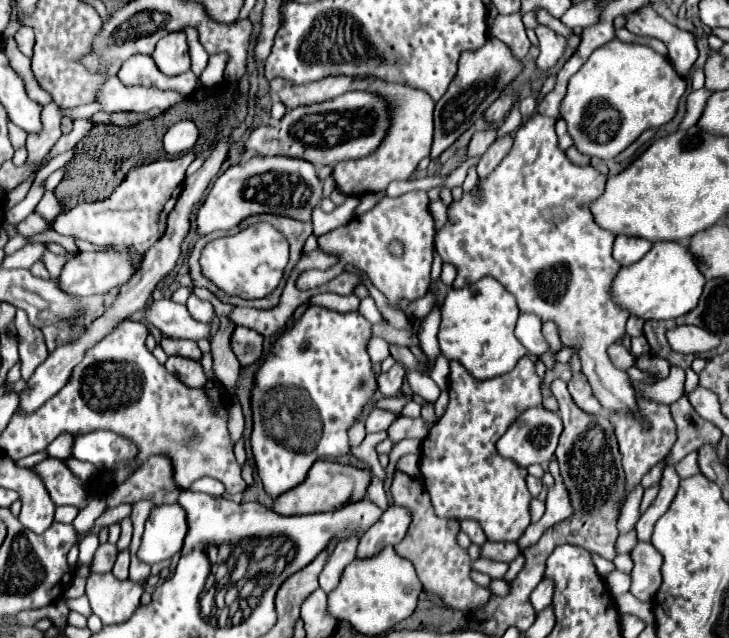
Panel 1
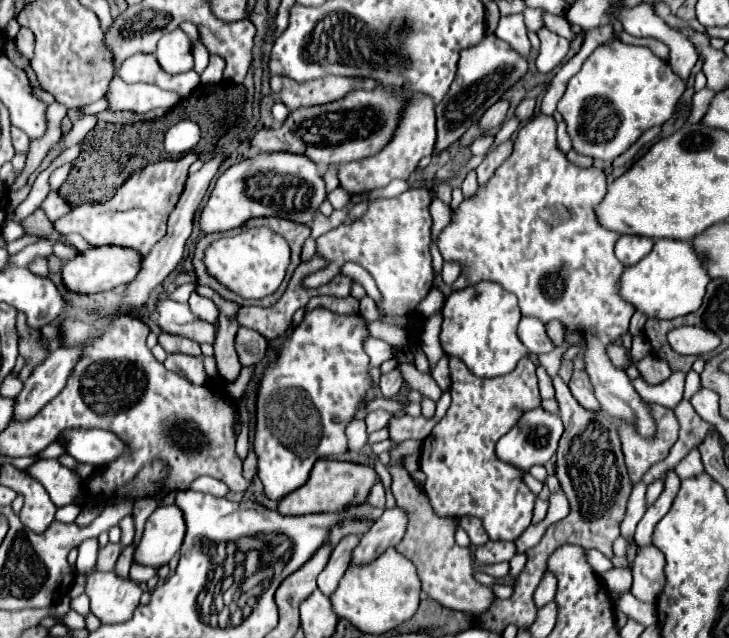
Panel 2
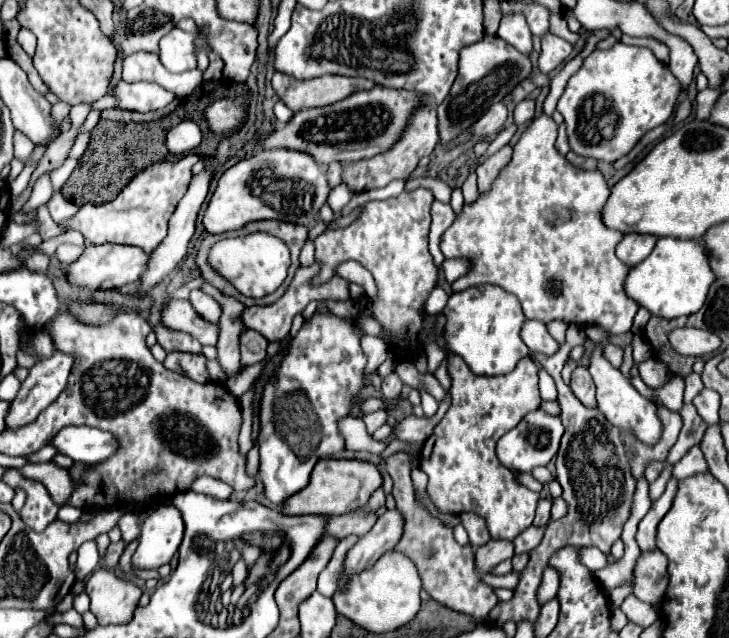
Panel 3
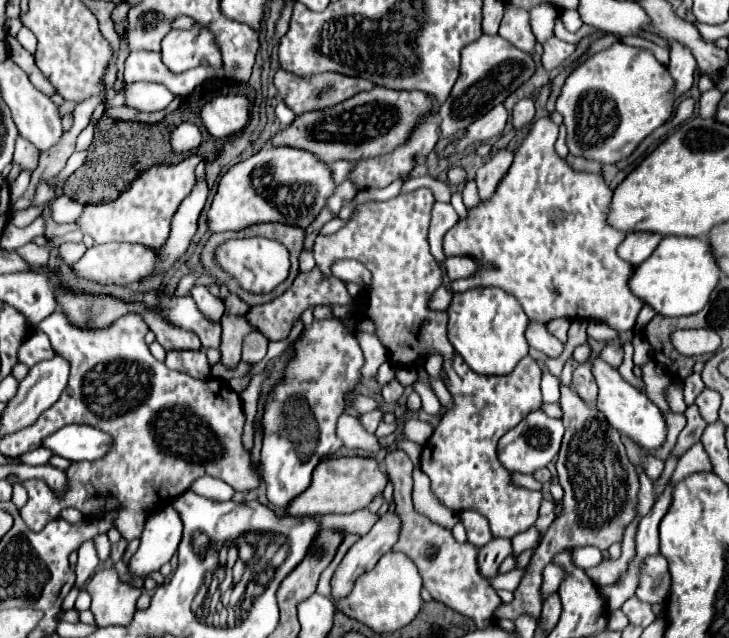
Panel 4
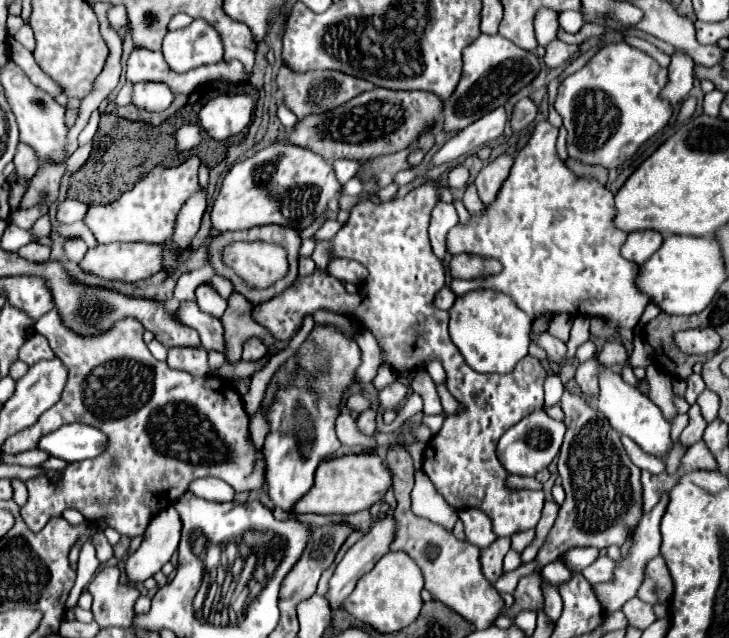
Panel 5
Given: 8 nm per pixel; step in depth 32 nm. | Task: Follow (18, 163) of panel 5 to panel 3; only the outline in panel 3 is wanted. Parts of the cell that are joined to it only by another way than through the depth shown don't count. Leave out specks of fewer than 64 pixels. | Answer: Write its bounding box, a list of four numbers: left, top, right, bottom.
[14,130,34,162]

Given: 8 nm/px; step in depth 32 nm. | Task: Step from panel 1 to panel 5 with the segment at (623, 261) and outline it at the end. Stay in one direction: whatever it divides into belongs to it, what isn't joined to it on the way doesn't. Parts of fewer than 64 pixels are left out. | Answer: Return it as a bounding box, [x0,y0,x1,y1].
[620,230,662,264]

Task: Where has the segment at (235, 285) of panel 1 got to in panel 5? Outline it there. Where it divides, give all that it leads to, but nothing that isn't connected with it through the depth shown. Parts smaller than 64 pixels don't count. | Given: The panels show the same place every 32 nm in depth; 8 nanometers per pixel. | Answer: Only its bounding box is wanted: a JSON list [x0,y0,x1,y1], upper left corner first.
[222,242,286,288]

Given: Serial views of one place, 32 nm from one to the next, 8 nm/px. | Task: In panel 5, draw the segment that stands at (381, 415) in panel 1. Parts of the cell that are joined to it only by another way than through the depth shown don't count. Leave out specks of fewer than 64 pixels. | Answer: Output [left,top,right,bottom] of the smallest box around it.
[358,410,376,434]

